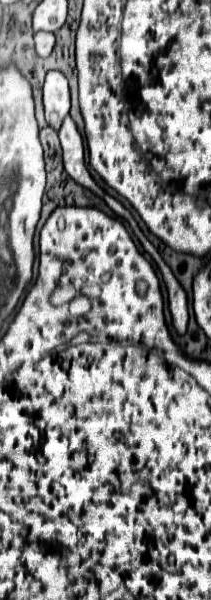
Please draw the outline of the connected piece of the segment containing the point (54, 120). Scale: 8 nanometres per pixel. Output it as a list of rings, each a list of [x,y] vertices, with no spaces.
[[[51,70],[47,72],[45,84],[43,84],[43,104],[45,104],[45,120],[53,130],[59,130],[63,124],[63,118],[69,114],[71,98],[69,98],[69,84],[67,78]]]

